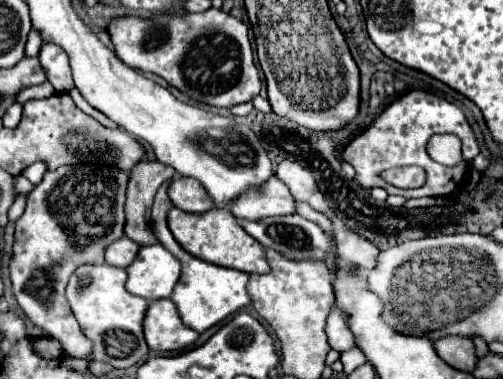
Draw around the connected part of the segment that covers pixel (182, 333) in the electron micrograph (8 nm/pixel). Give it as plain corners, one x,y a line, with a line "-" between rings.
167,299
154,300
144,316
144,338
152,350
184,350
196,338
198,332
184,326
174,302

